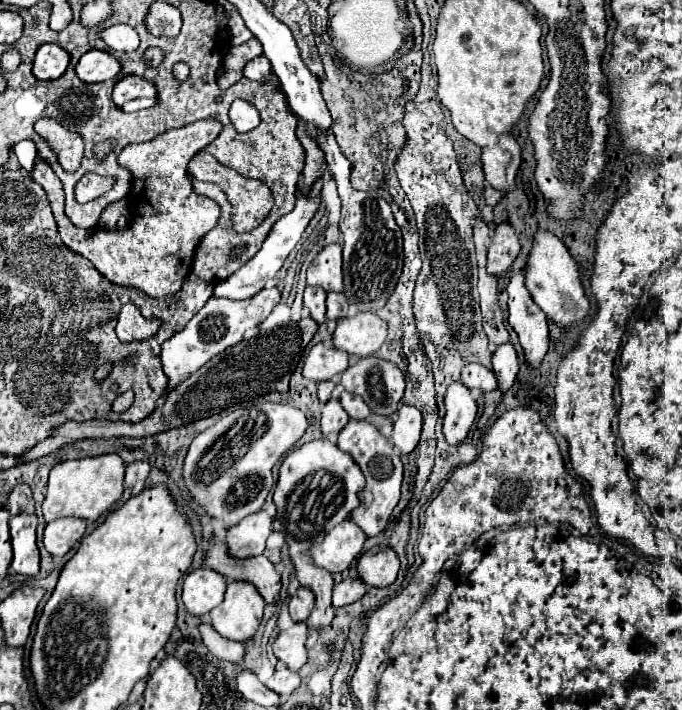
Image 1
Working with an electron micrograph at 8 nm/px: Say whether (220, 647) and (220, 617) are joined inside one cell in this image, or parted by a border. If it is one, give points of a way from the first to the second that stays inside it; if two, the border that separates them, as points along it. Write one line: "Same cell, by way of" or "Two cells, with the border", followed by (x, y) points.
Two cells, with the border (207, 618), (213, 629), (223, 637), (233, 641), (244, 642)

